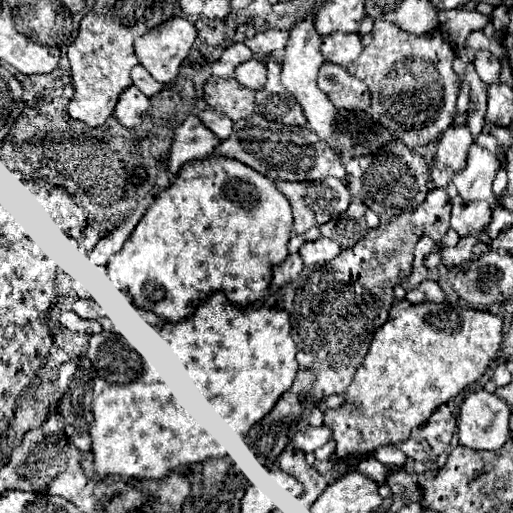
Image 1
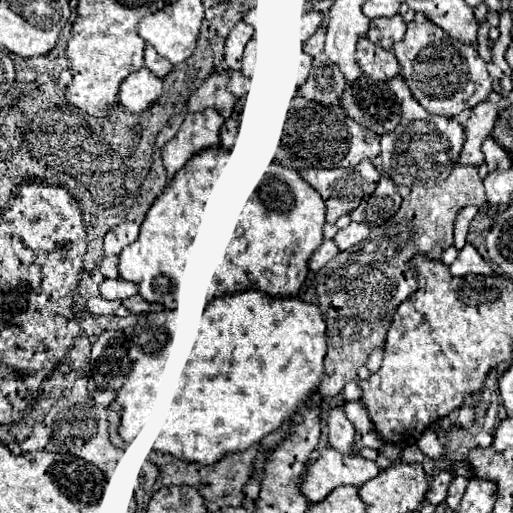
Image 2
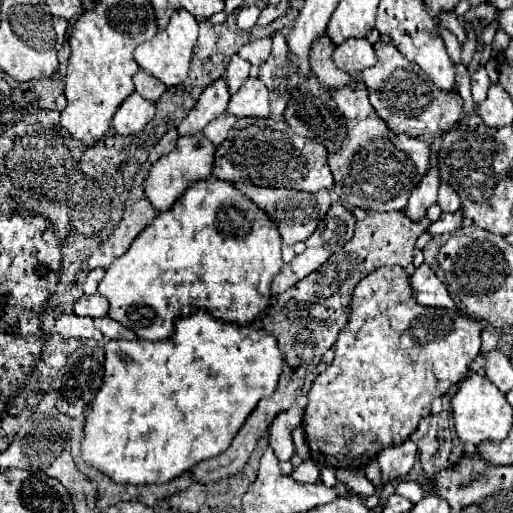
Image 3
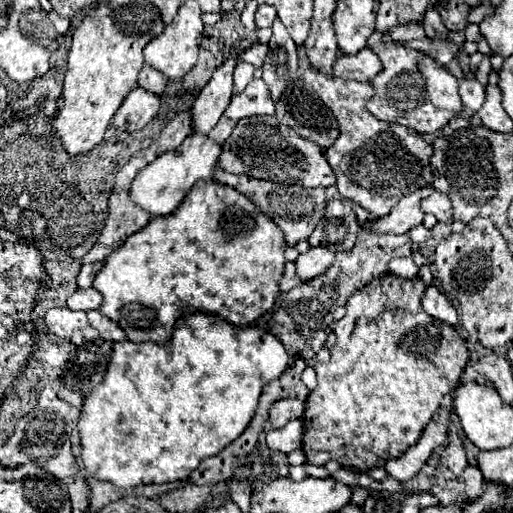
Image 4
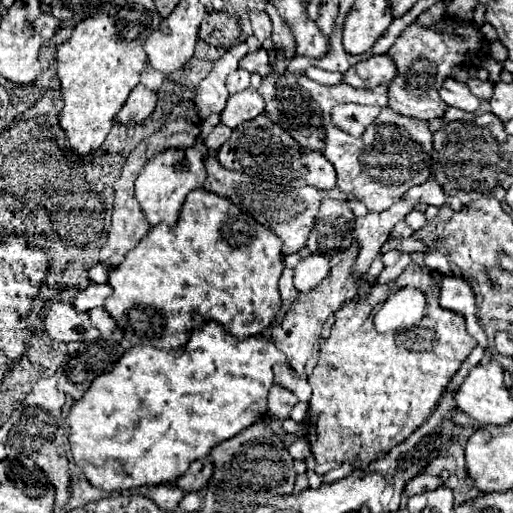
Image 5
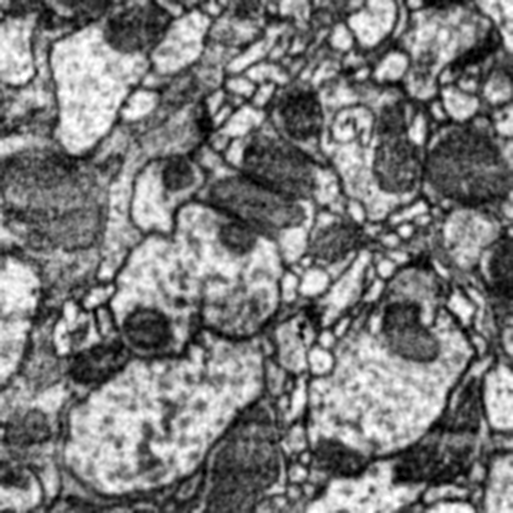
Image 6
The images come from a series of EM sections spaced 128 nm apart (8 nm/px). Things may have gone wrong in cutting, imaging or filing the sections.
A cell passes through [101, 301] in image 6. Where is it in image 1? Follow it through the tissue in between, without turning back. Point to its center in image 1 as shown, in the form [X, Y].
[92, 310]

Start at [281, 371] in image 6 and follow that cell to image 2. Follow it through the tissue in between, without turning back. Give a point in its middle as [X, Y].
[341, 433]

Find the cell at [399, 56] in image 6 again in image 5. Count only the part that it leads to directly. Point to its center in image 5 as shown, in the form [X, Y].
[377, 71]

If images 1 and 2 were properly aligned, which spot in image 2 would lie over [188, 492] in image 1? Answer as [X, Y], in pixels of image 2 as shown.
[239, 471]

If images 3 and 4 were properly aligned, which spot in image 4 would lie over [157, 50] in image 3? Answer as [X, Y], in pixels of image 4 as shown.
[164, 46]

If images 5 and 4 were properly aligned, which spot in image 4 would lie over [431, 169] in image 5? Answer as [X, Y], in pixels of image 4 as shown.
[430, 178]

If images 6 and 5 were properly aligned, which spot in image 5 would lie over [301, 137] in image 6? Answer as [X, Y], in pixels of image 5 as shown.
[294, 129]

